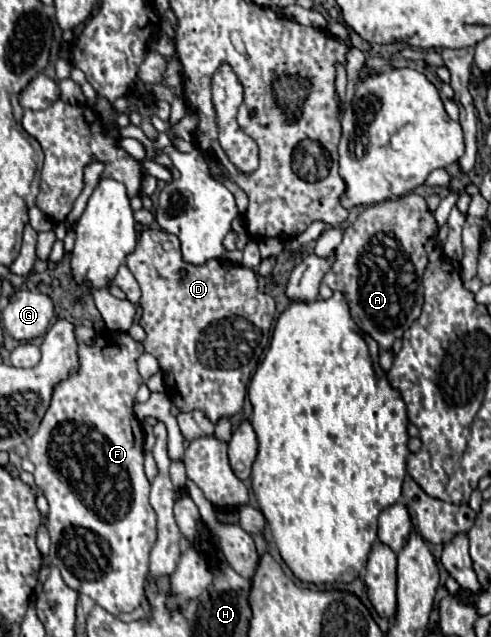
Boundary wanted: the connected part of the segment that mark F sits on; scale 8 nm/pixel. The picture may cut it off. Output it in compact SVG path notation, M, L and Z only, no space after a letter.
M117 331L97 335L91 347L79 343L81 367L55 387L49 411L31 437L29 447L29 459L35 465L35 485L49 501L47 529L51 535L51 551L47 559L61 571L63 581L71 589L89 595L113 615L133 613L141 605L145 577L149 573L149 553L157 539L157 519L149 503L149 481L143 471L143 431L133 415L133 399L143 383L137 371L141 353L141 343Z

